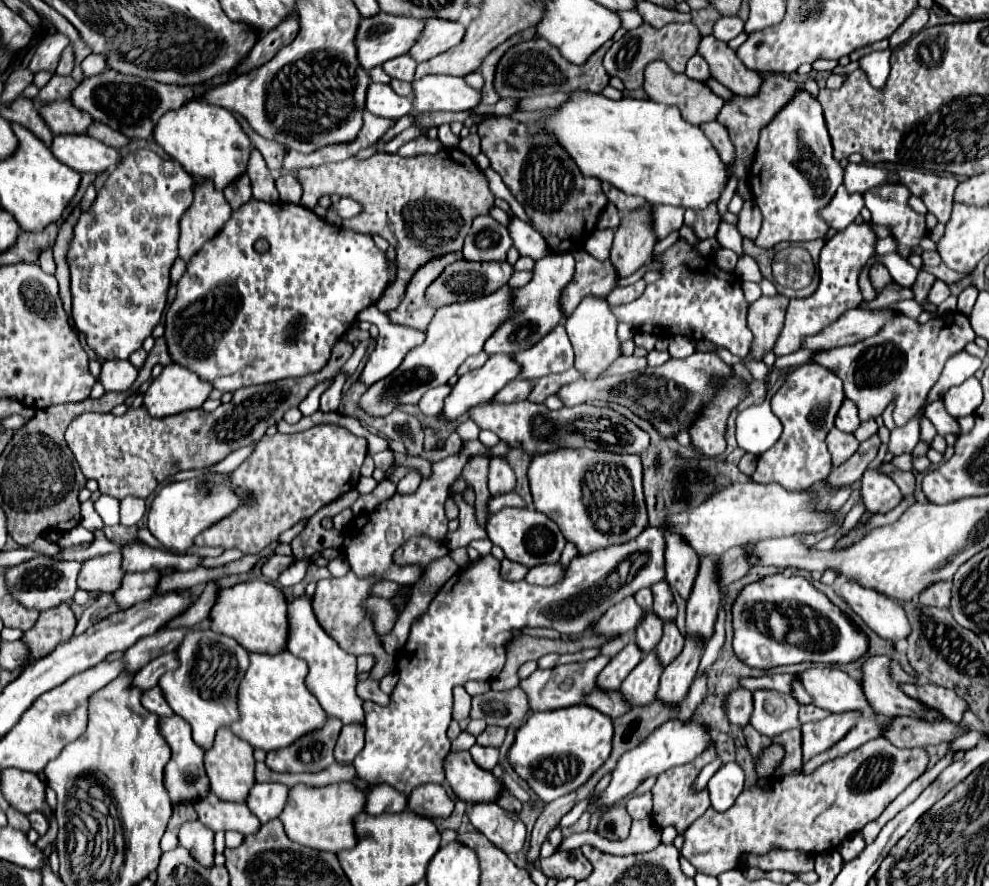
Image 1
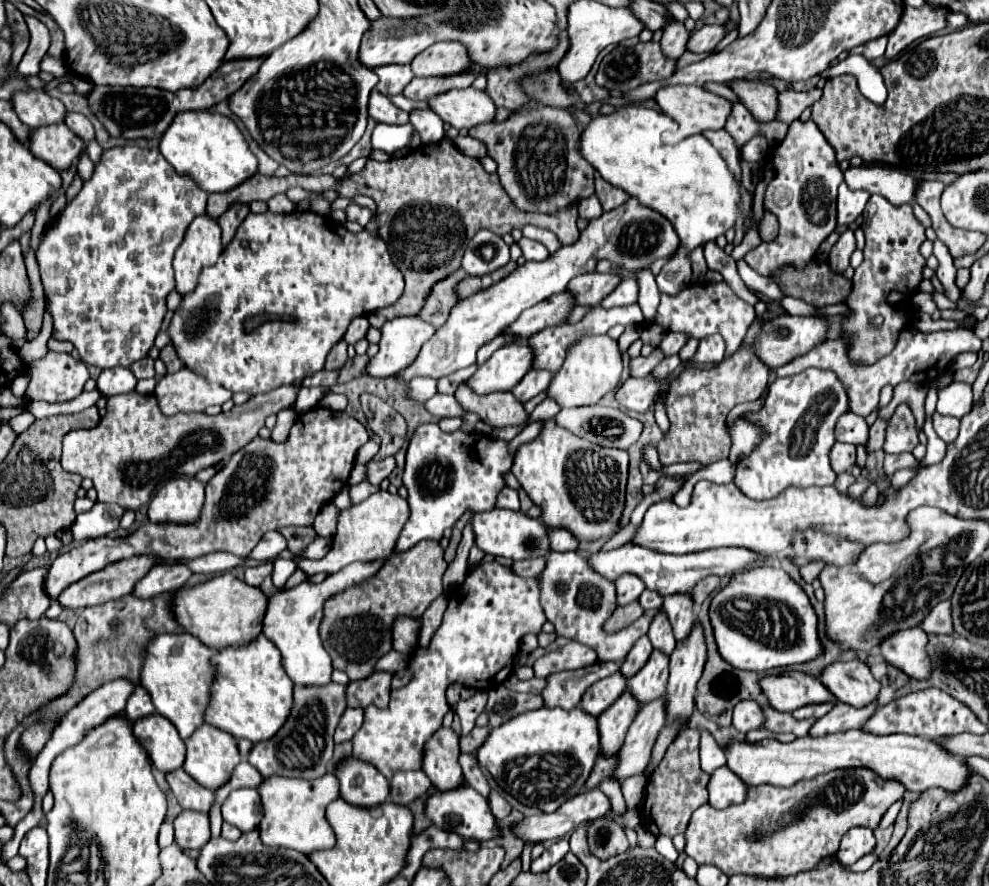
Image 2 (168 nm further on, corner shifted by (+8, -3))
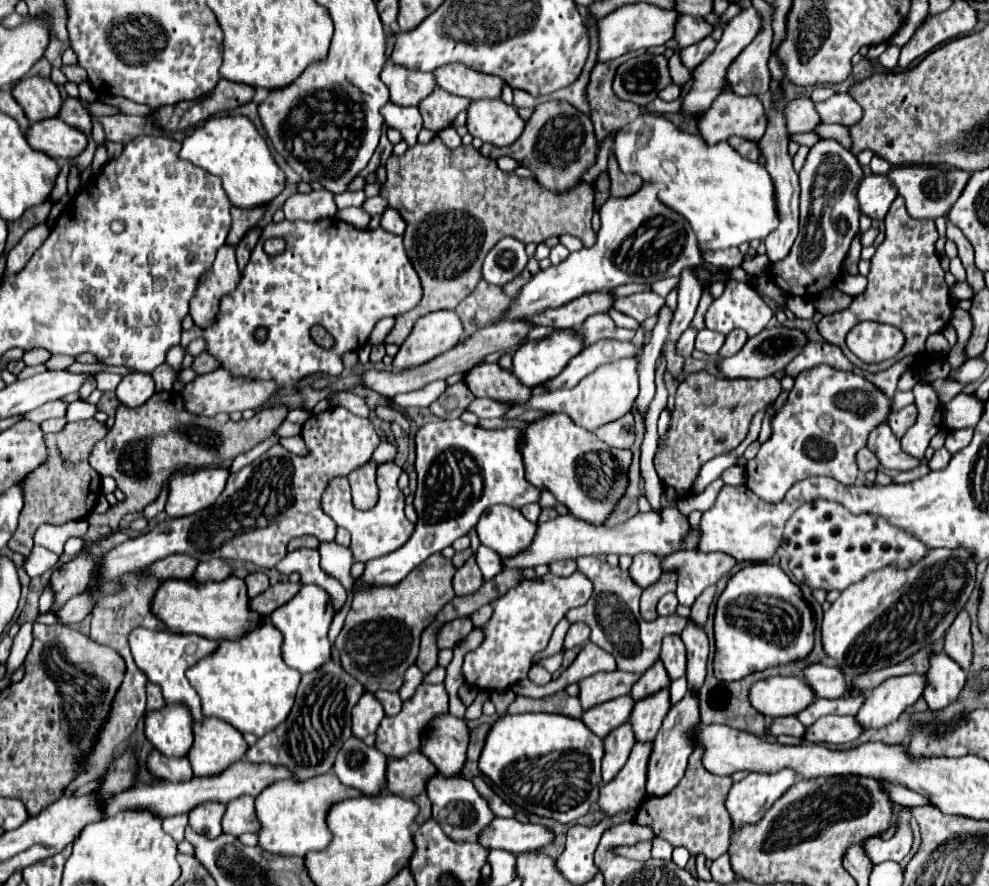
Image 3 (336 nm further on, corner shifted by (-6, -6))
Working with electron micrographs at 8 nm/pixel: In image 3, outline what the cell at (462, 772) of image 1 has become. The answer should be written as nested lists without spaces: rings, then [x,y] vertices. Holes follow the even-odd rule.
[[[444,714],[432,720],[422,742],[422,754],[428,756],[428,760],[438,768],[440,774],[462,774],[468,742],[470,730],[466,722]]]

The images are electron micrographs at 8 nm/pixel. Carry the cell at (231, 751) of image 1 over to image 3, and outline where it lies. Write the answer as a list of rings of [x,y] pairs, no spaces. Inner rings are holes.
[[[218,718],[194,724],[194,746],[188,760],[196,776],[216,776],[246,756],[248,744],[238,730]]]

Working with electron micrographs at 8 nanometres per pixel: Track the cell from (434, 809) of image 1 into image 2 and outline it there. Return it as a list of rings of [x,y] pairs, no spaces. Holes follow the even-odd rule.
[[[396,771],[390,779],[390,801],[408,805],[430,789],[430,779],[424,771]]]

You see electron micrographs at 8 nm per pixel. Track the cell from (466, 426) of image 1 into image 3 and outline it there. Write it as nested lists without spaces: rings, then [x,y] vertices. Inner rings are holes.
[[[622,358],[620,362],[608,362],[604,366],[598,366],[588,378],[582,378],[574,388],[570,390],[556,390],[556,392],[544,392],[540,396],[532,396],[526,406],[514,406],[504,414],[504,420],[518,418],[522,412],[536,408],[544,410],[548,414],[554,412],[566,412],[578,426],[586,430],[594,430],[606,422],[612,422],[624,414],[628,414],[634,406],[634,400],[638,396],[638,362],[634,358]]]

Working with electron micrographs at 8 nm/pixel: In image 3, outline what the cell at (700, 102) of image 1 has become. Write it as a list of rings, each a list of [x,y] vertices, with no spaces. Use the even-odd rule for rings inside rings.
[[[724,90],[724,94],[720,94],[720,98],[716,98],[716,102],[708,110],[704,110],[704,114],[700,114],[700,118],[694,118],[694,120],[696,120],[700,136],[708,144],[728,140],[730,136],[742,136],[742,138],[756,142],[764,136],[764,128],[766,128],[764,108],[762,108],[760,100],[756,96],[740,98],[738,94],[732,94],[732,90]]]

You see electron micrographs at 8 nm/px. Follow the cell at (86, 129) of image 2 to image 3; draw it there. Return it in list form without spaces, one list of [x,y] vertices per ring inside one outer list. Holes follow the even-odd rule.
[[[76,98],[64,100],[62,110],[60,110],[58,116],[60,116],[60,120],[64,120],[66,124],[82,130],[84,134],[92,132],[92,116],[82,108],[82,104]]]

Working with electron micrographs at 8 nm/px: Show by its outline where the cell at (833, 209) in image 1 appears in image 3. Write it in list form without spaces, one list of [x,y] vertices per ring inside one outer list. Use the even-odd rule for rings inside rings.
[[[866,176],[858,188],[856,198],[864,216],[872,220],[882,220],[892,200],[896,198],[896,190],[884,176]]]

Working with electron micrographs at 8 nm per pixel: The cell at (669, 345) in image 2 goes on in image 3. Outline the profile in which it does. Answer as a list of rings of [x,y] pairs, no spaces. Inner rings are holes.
[[[700,330],[696,336],[696,350],[706,352],[708,356],[716,356],[718,350],[724,344],[724,334],[720,332],[712,332],[712,330]]]

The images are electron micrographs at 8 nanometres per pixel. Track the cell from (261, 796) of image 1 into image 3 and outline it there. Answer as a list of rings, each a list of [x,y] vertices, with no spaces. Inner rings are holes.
[[[240,796],[226,804],[226,814],[222,818],[222,828],[226,834],[240,836],[244,832],[260,832],[260,822],[256,822],[254,796]]]

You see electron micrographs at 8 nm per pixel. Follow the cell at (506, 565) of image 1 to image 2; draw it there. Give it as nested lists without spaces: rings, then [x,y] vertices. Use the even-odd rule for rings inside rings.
[[[538,557],[538,559],[526,559],[526,561],[516,561],[514,563],[514,571],[522,577],[538,577],[546,567],[546,557]]]

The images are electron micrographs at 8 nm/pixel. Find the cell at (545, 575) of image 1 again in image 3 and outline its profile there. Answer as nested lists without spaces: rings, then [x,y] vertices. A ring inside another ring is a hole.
[[[596,556],[576,558],[576,564],[578,564],[578,572],[588,576],[590,582],[594,584],[594,592],[584,606],[568,610],[566,620],[570,624],[576,622],[588,624],[592,630],[590,640],[616,658],[618,670],[636,672],[636,674],[646,672],[658,660],[662,638],[666,634],[680,634],[686,626],[686,618],[672,614],[672,616],[658,616],[658,620],[654,622],[646,622],[638,610],[638,600],[642,590],[632,582],[626,570],[612,568],[608,562],[602,562]]]

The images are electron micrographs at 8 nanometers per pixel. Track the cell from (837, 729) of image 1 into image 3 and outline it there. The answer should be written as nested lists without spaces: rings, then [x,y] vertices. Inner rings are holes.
[[[920,674],[896,676],[884,680],[856,714],[862,730],[876,730],[894,722],[908,706],[912,706],[924,692],[926,678]]]

